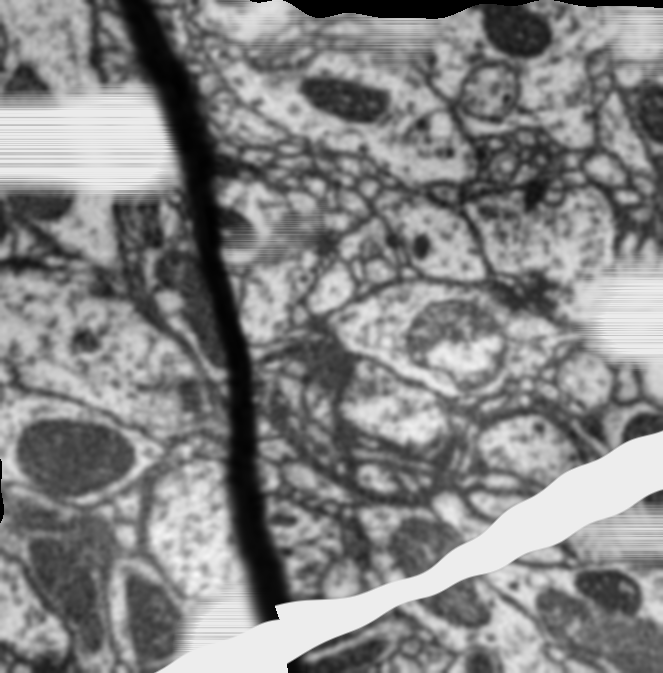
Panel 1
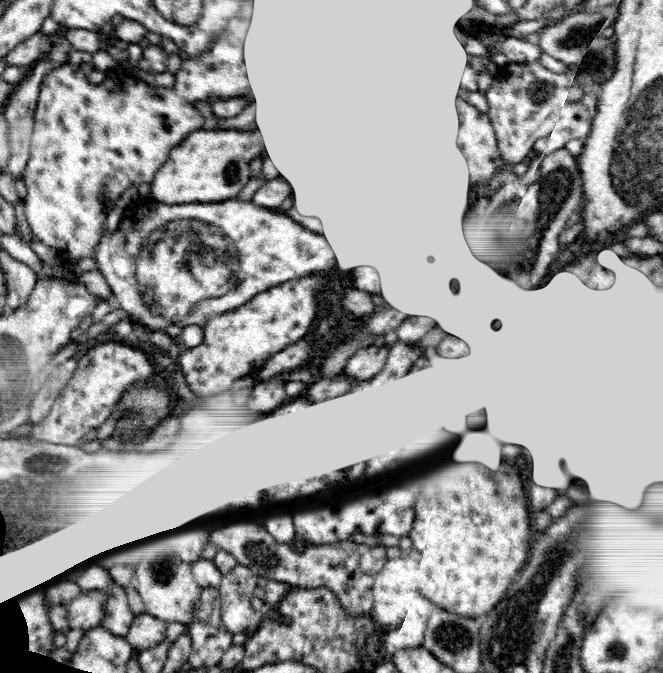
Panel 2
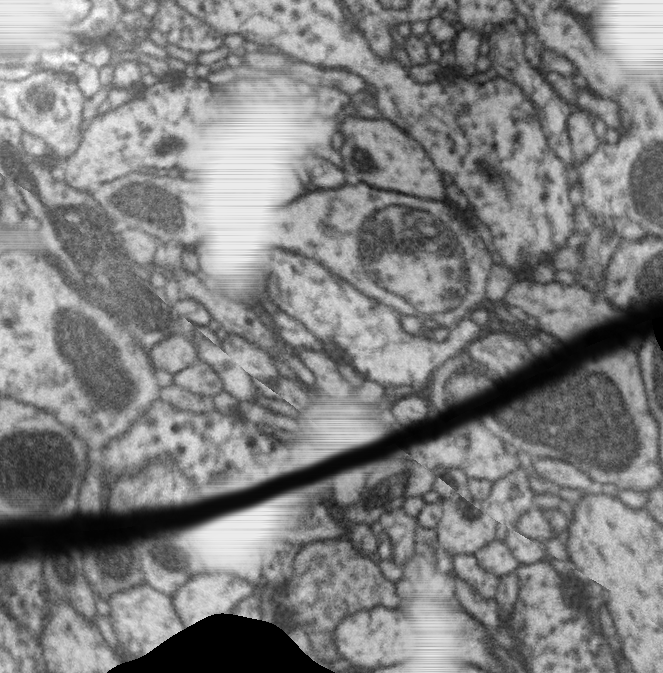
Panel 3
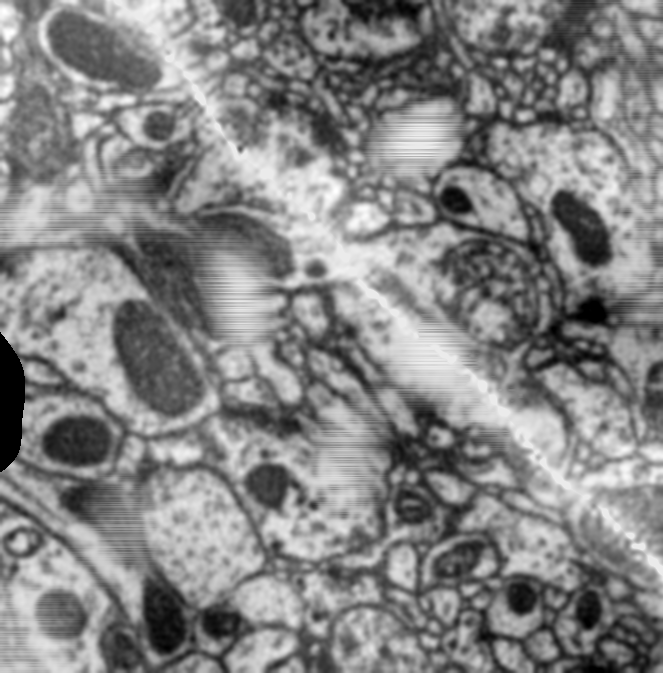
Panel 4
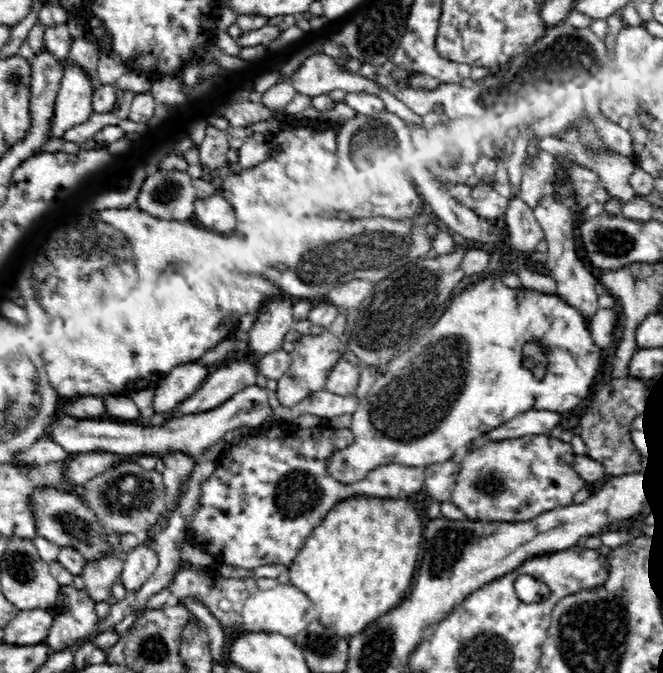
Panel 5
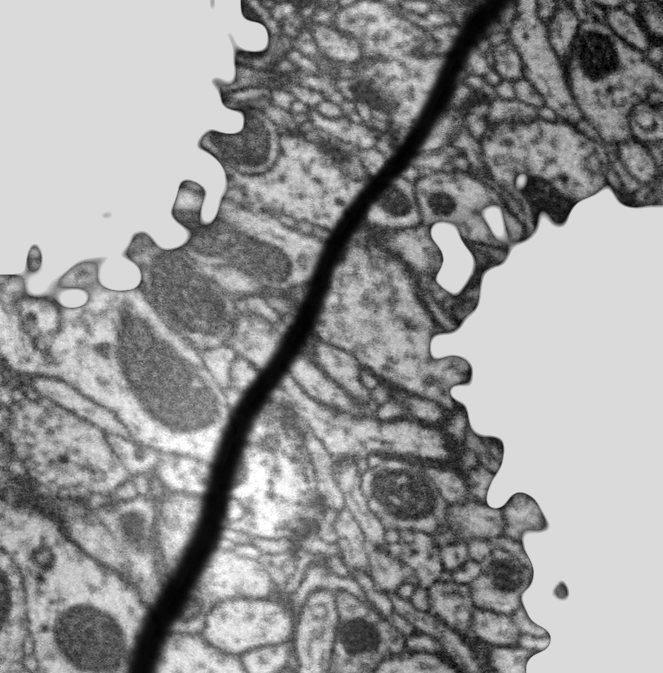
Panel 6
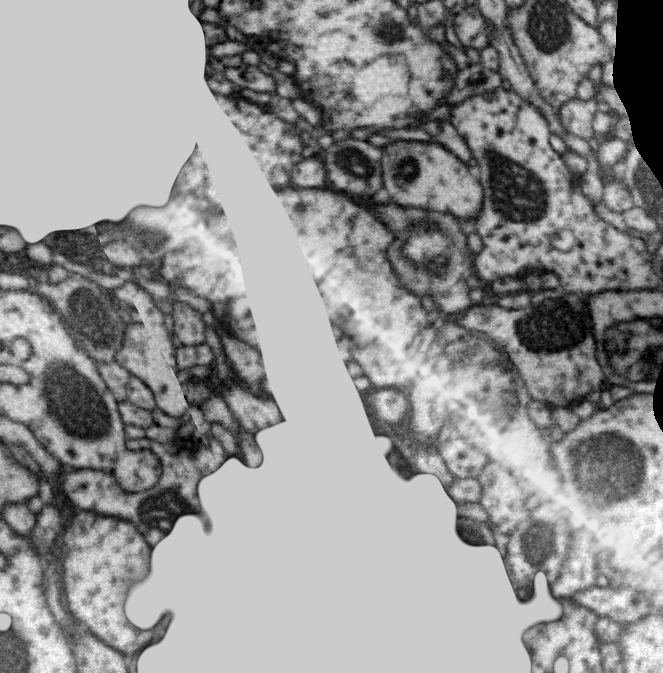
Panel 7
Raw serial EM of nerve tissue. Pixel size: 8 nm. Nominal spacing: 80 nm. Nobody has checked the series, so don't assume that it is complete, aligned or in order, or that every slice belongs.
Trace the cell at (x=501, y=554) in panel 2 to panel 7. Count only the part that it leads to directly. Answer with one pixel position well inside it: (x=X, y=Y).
(x=113, y=580)

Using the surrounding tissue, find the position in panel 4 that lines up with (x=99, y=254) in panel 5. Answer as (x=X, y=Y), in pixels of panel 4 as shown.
(x=476, y=277)

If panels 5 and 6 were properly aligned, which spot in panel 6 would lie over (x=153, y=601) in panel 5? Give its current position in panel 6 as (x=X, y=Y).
(x=362, y=585)

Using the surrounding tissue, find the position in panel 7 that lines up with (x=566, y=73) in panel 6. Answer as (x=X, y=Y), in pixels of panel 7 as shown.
(x=519, y=40)

